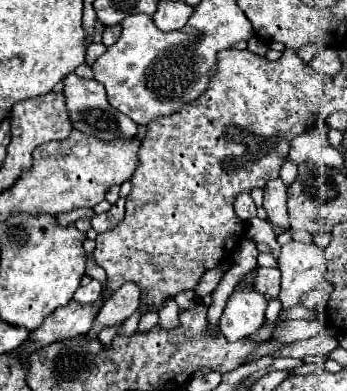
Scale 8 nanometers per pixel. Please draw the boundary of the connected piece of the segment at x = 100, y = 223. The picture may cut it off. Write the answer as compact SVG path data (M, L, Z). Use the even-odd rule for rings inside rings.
M121 198L111 206L111 210L107 214L99 214L99 216L93 216L91 218L91 226L97 234L103 234L107 230L113 230L115 226L119 226L119 222L123 220L123 214L125 214L125 208L121 206Z

